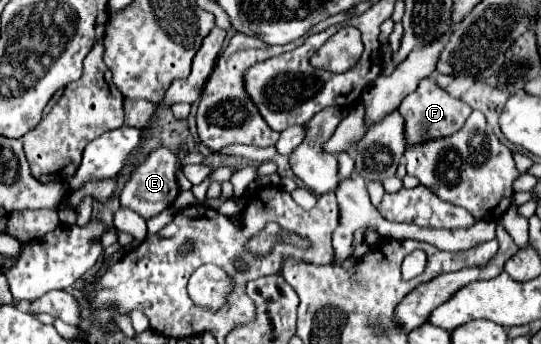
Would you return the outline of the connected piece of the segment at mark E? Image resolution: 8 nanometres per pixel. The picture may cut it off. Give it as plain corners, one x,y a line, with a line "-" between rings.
158,148
152,154
148,154
140,166
136,166
130,180
124,184
124,190
120,194
120,204
124,208
138,212
144,220
150,220
152,216
170,208
178,192
180,188
176,182
176,156
168,148

